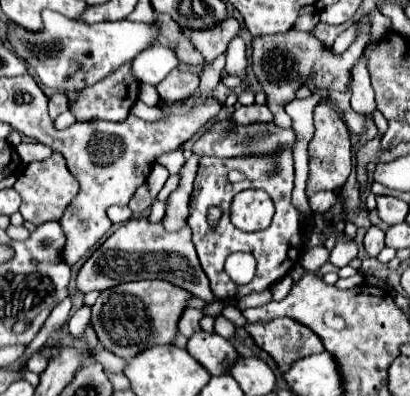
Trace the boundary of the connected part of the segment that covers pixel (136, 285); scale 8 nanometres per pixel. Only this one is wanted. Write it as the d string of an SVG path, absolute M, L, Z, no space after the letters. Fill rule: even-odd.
M134 281L118 285L116 289L102 291L92 307L92 327L104 349L122 359L132 359L138 351L154 345L168 345L178 333L178 319L182 317L192 293L168 281ZM132 299L132 303L128 303Z

